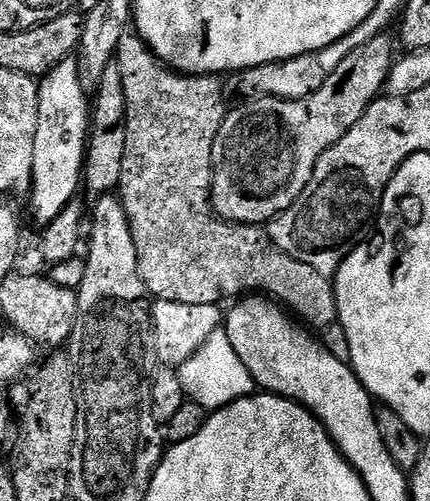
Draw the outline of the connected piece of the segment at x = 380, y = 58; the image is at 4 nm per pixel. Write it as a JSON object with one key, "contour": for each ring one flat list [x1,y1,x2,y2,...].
{"contour":[[380,33,369,41,365,41,365,45,360,45,357,49,353,49,353,53,349,53,349,57,345,57,345,61,341,61,341,65,337,65,337,69,329,72,327,80,321,85,321,89,317,89,317,93,313,93,309,97,298,99,297,101,252,99,244,102,242,105,236,106,239,107,236,111,235,108,228,110,227,116,223,119,221,129,217,133,217,141,213,141,213,157,211,158,211,208,215,211,216,215,224,223,266,225,281,213,285,213,285,209,293,206,305,193,305,185,309,185,309,181,313,177,313,169,317,169,319,158,333,145,337,145,337,141,341,141,341,137,345,137,345,133,349,133,349,129,353,129,353,125,357,125,357,121,361,121,361,117,369,109,369,105,384,94,387,86,387,78,391,72,391,64,395,62,396,58,397,50,395,51,394,41,387,36,387,33]]}

